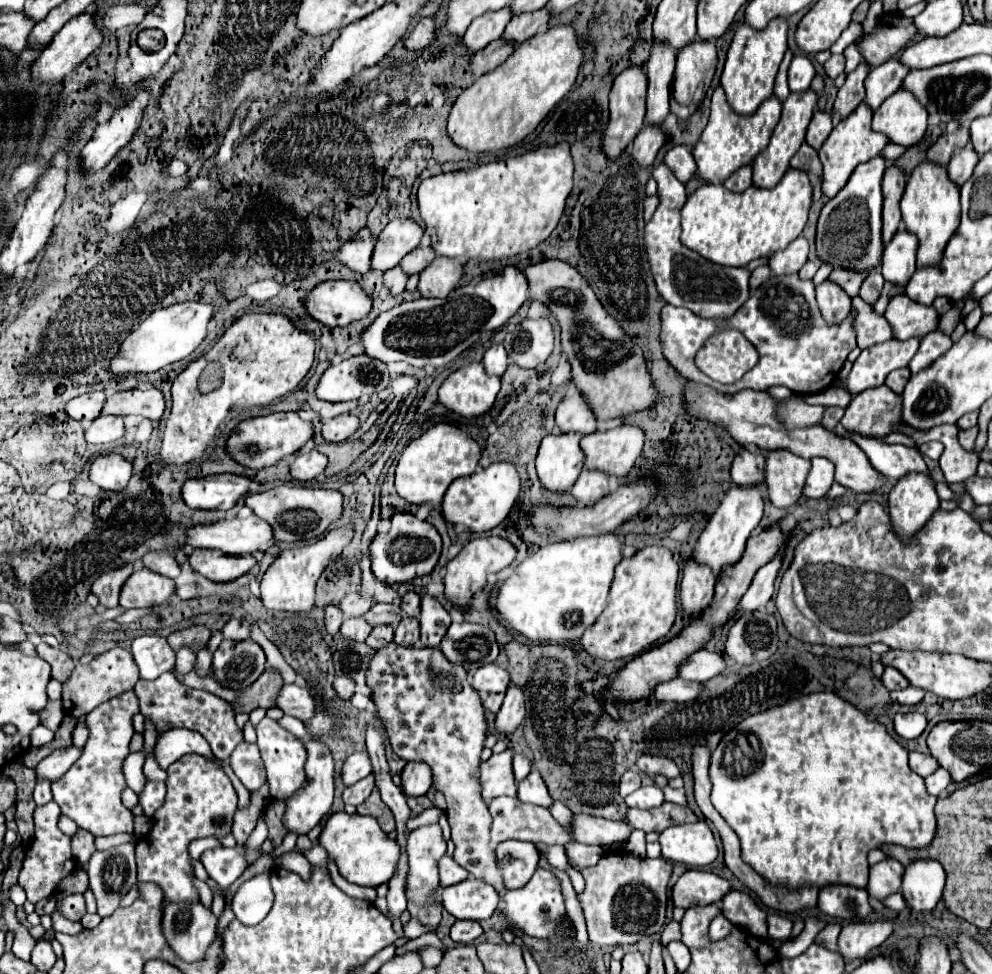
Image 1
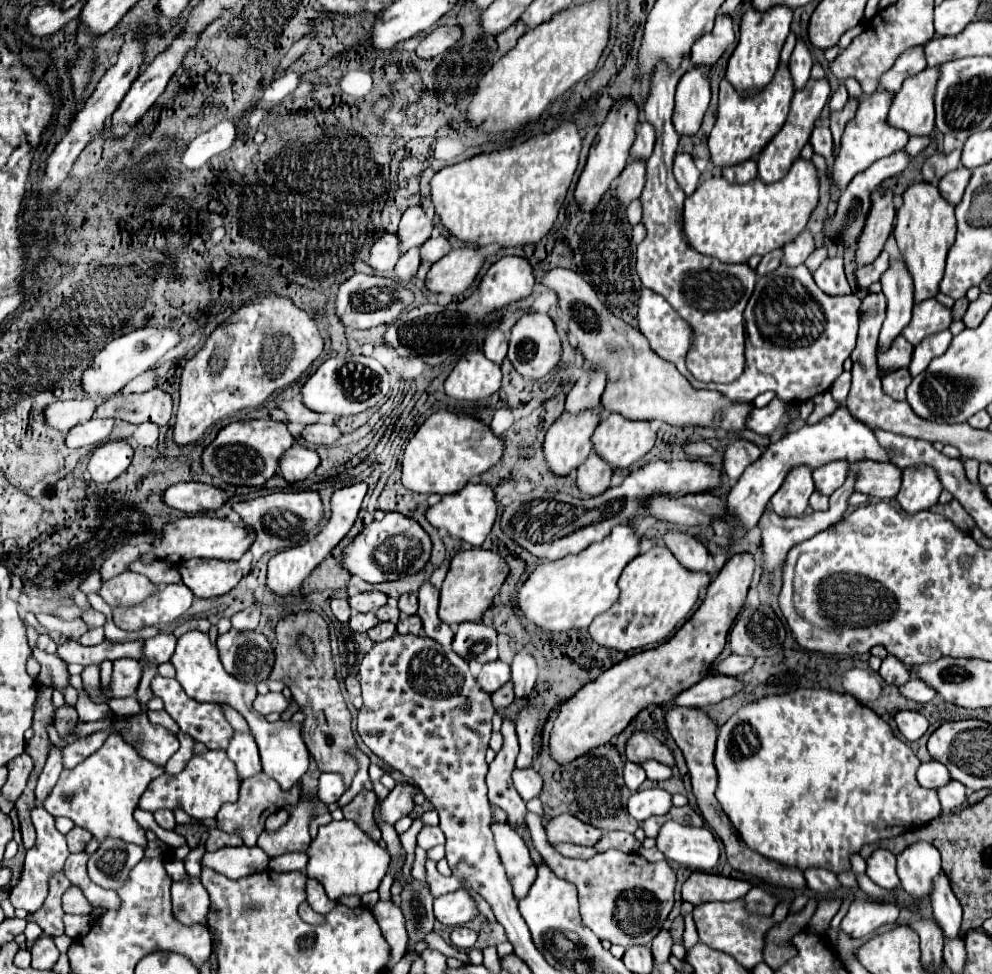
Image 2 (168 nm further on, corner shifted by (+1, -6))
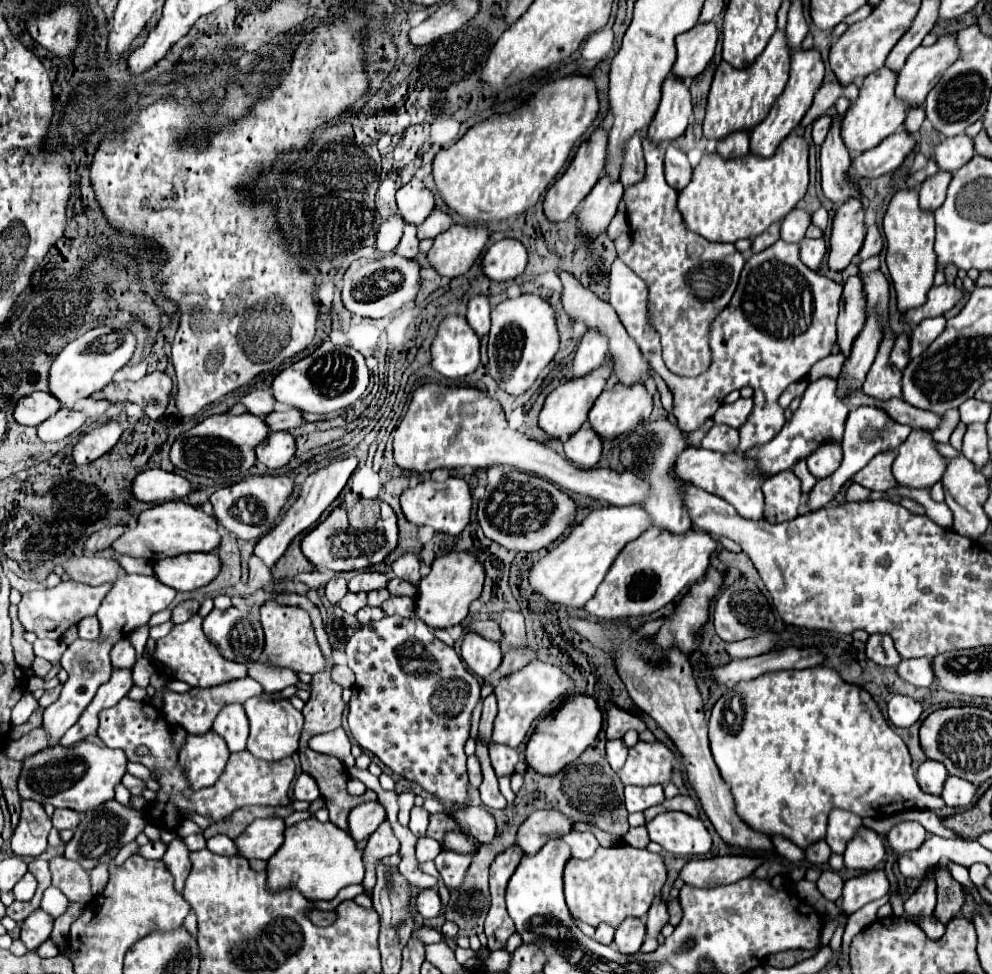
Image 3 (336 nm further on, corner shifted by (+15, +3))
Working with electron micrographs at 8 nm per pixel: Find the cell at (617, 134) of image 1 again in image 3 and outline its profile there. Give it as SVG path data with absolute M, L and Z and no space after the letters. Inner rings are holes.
M597 126L593 130L591 138L587 142L579 144L579 148L577 148L569 168L565 170L565 174L547 190L543 208L545 208L545 216L551 222L563 222L563 220L569 220L573 216L573 212L577 210L581 200L591 192L591 188L601 178L601 174L605 170L605 160L607 160L607 130L603 126Z

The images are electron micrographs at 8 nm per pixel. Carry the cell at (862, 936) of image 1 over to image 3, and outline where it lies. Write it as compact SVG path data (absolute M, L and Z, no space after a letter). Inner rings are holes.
M883 870L867 872L863 876L857 876L857 878L851 878L845 882L843 896L841 896L841 910L843 910L843 914L851 916L865 904L879 900L885 894L889 894L889 880L887 880L885 872Z

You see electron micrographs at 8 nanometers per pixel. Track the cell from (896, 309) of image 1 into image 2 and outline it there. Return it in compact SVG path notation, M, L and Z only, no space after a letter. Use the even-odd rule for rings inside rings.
M927 299L927 301L923 301L923 303L919 303L919 305L913 307L913 319L903 329L901 335L909 343L917 345L927 335L933 335L933 333L939 333L939 331L949 329L951 323L953 323L951 309L945 307L945 305L941 305L935 299Z

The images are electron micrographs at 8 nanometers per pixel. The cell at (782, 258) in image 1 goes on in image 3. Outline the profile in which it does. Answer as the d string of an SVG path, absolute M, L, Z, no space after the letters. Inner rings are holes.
M795 208L781 222L781 240L785 240L785 242L801 242L803 236L805 236L805 230L809 228L809 224L811 224L811 216L805 210Z

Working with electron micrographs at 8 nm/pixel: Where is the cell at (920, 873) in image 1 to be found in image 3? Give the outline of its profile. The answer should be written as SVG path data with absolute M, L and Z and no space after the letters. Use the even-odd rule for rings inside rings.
M901 822L891 828L891 832L885 836L885 842L895 860L899 860L905 852L917 850L925 842L925 838L927 832L919 822Z

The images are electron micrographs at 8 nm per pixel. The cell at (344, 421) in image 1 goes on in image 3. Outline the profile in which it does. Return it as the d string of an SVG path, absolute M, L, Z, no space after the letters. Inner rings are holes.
M297 408L277 410L277 412L271 412L271 414L265 418L265 424L267 424L271 430L293 430L293 428L303 426L303 424L305 424L305 418L303 418L301 410L297 410Z

